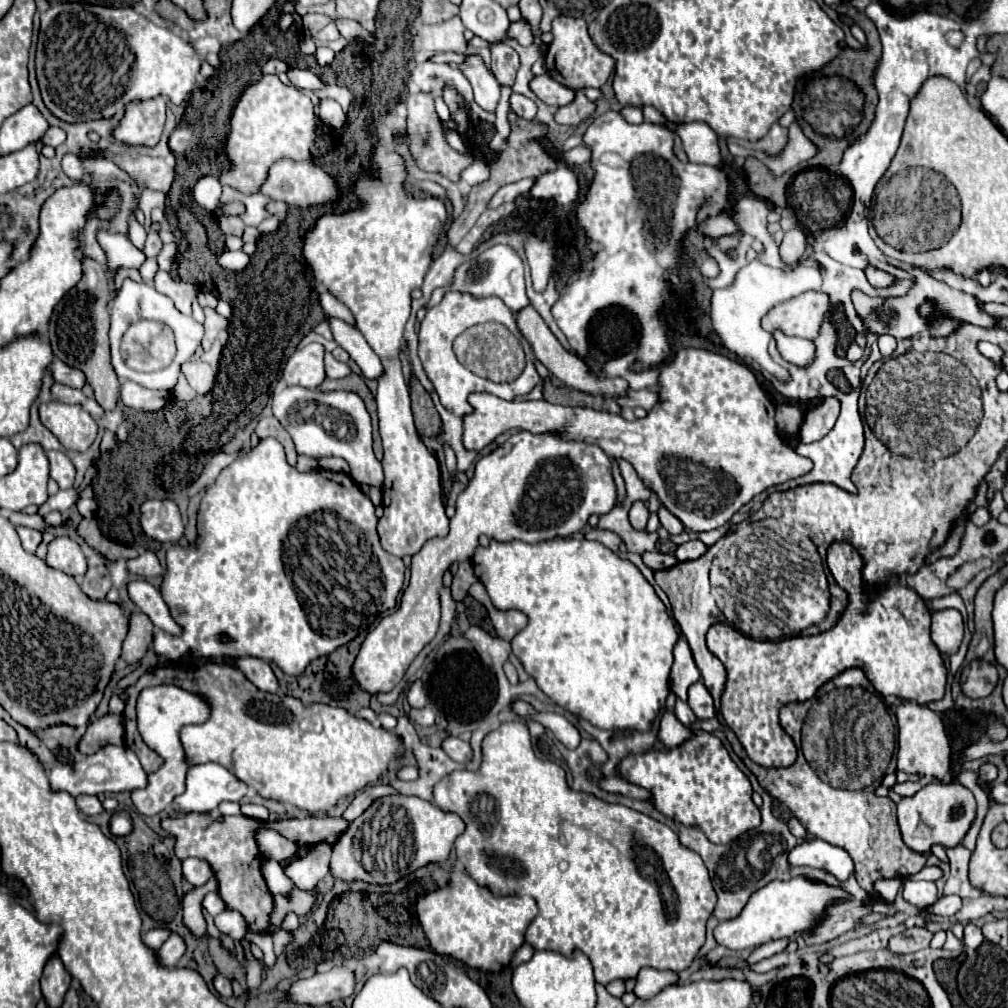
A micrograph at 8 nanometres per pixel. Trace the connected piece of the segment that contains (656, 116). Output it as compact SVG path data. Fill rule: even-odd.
M644 106L644 108L642 108L642 112L644 112L644 120L646 120L646 122L662 124L662 126L668 126L668 128L672 128L672 130L676 128L676 126L674 126L672 122L668 122L668 120L666 120L666 118L664 118L664 116L654 108L654 106Z

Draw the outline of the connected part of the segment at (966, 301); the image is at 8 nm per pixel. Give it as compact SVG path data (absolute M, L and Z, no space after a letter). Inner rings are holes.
M902 264L902 268L906 272L910 272L914 276L914 284L912 288L904 294L904 296L898 296L898 298L872 298L872 296L866 296L864 292L860 290L854 290L852 292L852 302L854 302L854 308L864 324L864 328L876 336L882 336L882 334L890 334L894 336L896 340L902 340L902 338L912 338L924 330L930 328L930 320L936 320L940 316L950 316L952 320L960 320L960 322L968 322L968 324L974 324L974 326L982 326L982 328L992 328L994 326L994 316L986 316L986 312L982 312L982 302L972 296L972 294L966 294L966 292L960 292L960 290L954 290L950 288L948 284L944 282L938 282L936 278L928 276L926 272L922 272L920 268L916 266L910 266L910 264ZM930 300L934 304L934 312L930 318L924 318L918 308Z

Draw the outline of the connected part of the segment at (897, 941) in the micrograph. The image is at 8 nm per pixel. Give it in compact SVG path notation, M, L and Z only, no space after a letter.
M906 928L904 932L892 936L888 946L896 954L910 954L910 952L918 952L922 948L928 948L932 936L934 934L928 932L926 928Z

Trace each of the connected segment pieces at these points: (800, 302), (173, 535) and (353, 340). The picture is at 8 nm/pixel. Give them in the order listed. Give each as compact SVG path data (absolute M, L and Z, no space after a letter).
M804 292L792 300L774 306L764 318L762 326L768 332L782 330L786 336L816 338L824 312L828 310L828 296L822 292Z
M146 500L140 510L140 524L150 538L176 544L184 536L182 514L172 500Z
M328 318L328 324L334 332L334 340L350 354L350 358L360 366L362 374L368 380L378 380L384 374L384 366L378 358L378 354L368 346L366 338L362 332L358 332L354 326L338 320L338 318Z

